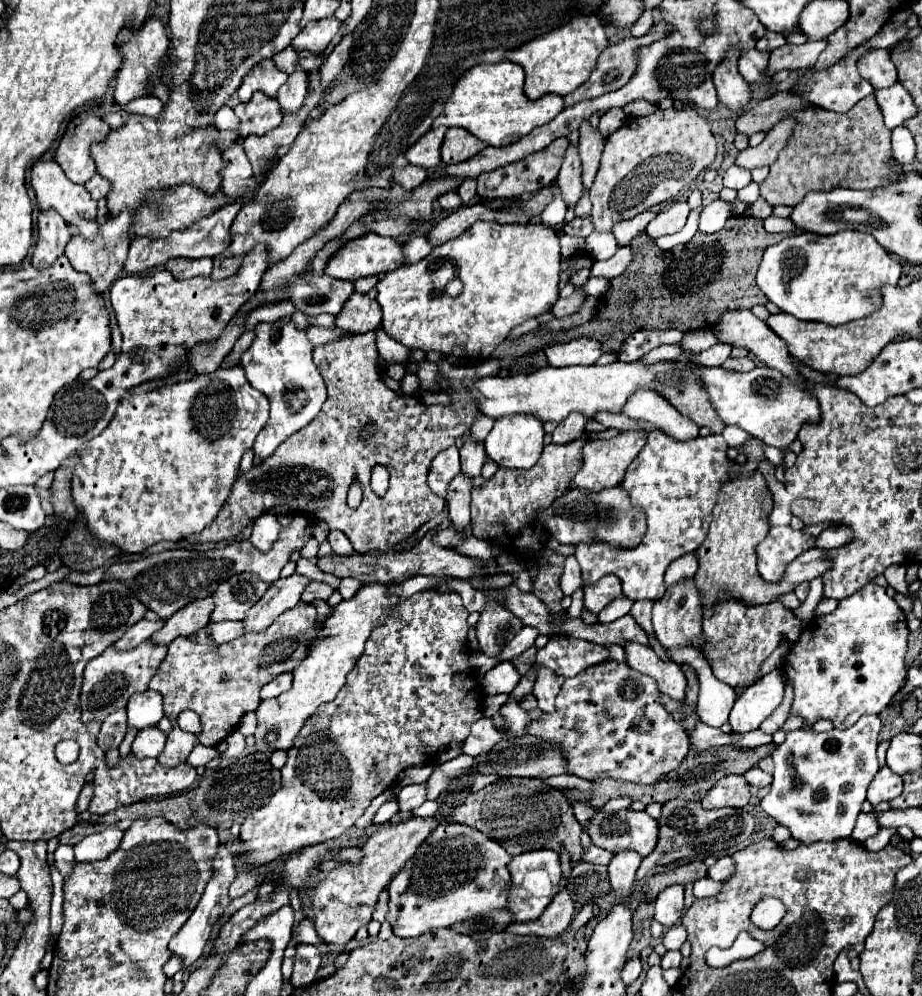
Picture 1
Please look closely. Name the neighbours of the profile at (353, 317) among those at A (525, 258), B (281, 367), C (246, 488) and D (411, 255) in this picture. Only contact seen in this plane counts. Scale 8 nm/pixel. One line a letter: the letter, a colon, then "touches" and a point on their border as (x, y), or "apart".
A: touches (380, 311)
B: apart
C: touches (360, 333)
D: apart

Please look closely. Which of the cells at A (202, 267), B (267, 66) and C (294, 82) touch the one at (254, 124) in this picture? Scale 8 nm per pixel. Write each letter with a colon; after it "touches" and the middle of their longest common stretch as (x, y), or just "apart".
A: apart
B: touches (256, 92)
C: touches (278, 107)

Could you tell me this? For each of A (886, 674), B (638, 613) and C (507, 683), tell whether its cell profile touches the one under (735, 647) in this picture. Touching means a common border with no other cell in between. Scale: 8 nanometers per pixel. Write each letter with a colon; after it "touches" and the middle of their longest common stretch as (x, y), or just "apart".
A: touches (799, 635)
B: apart
C: apart

